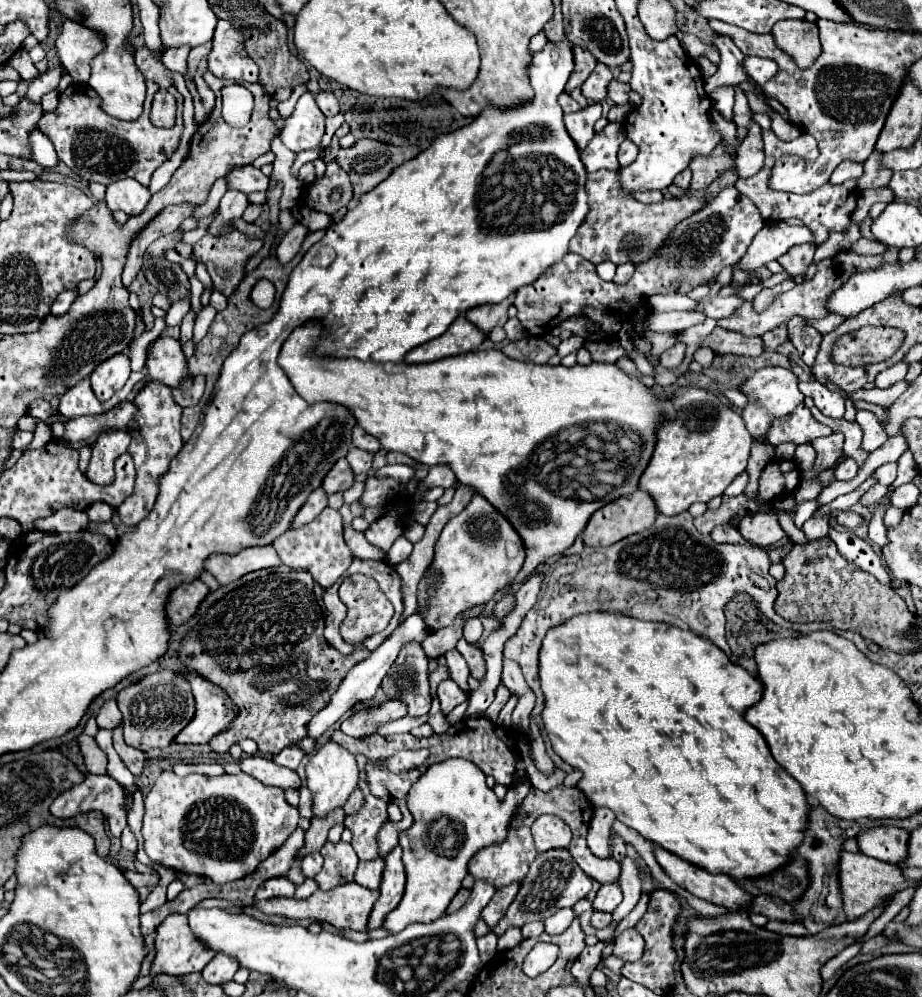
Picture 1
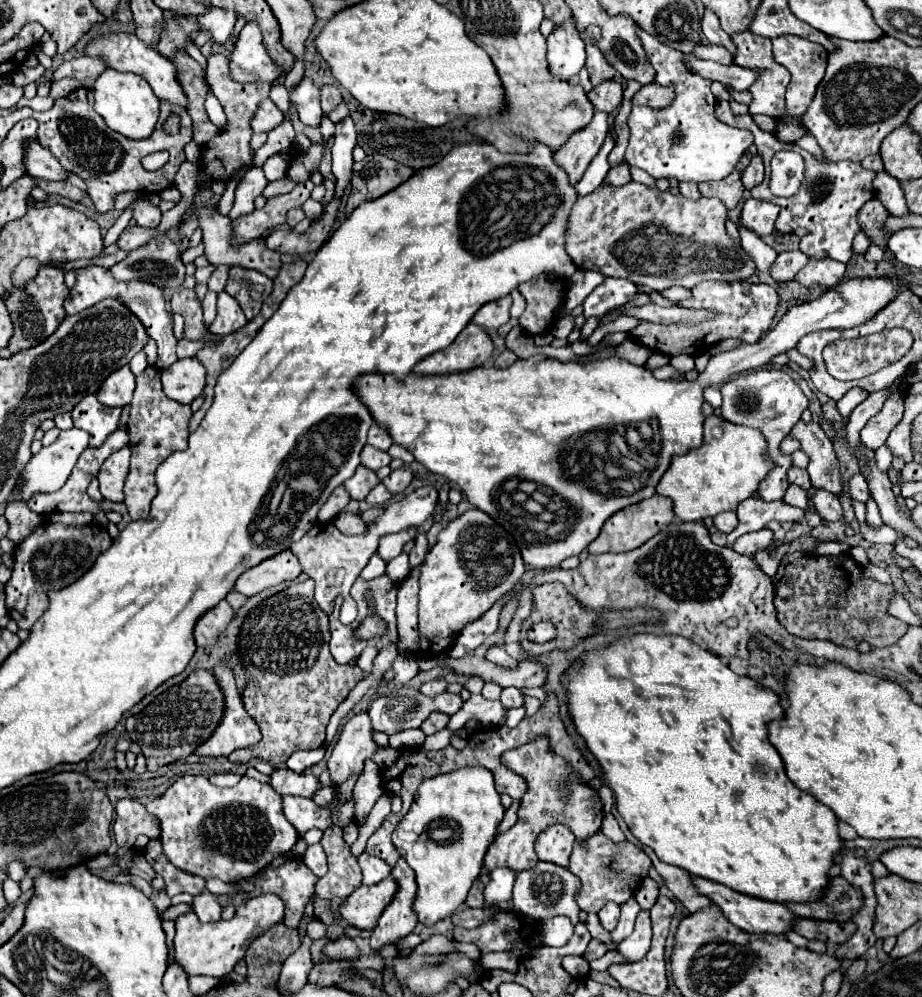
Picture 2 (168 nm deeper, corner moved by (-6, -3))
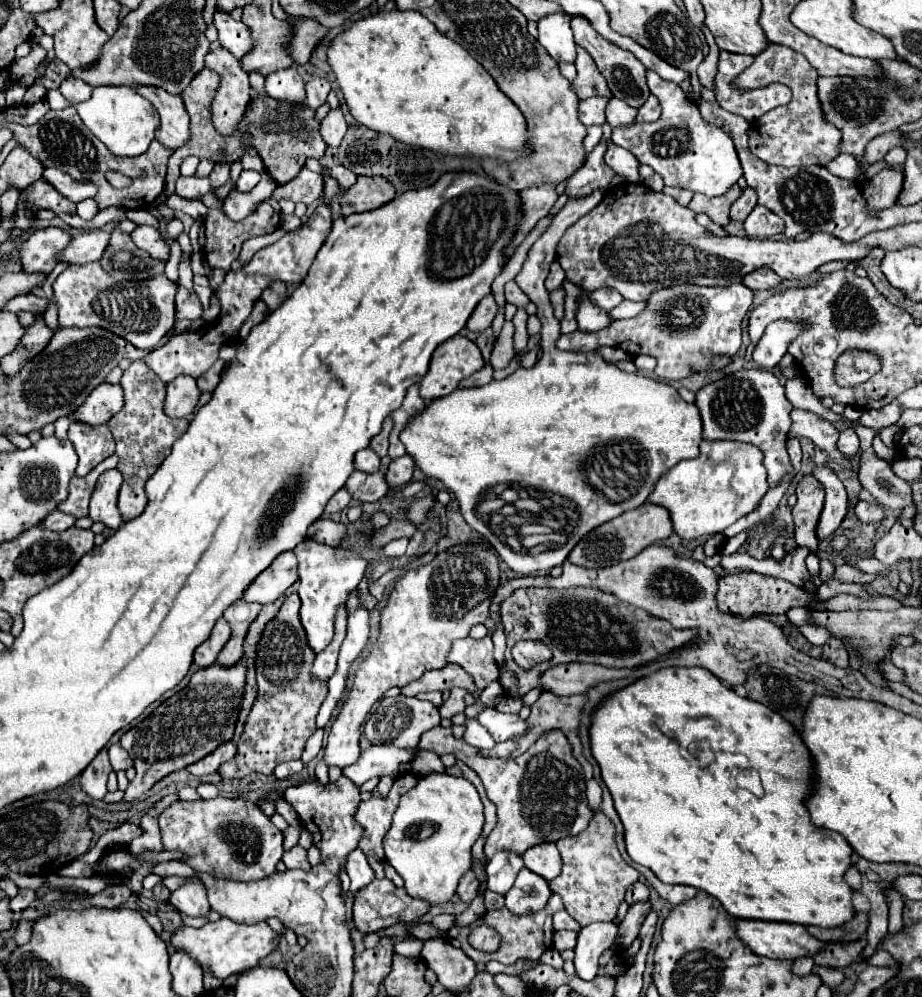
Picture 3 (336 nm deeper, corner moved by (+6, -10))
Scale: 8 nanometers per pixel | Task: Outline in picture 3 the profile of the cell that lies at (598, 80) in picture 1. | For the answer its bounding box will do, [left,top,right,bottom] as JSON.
[578,96,608,126]

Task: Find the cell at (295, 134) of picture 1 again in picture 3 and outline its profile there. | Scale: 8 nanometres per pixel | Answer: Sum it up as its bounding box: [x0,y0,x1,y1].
[264,68,306,102]

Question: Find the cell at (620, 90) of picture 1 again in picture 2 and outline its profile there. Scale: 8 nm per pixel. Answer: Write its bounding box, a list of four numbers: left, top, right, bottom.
[632,83,672,107]

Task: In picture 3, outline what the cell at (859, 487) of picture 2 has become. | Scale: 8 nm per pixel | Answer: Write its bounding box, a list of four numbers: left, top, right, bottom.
[856,502,886,524]

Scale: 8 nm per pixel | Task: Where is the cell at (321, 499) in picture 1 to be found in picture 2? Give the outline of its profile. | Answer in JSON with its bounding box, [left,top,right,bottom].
[318,487,350,523]

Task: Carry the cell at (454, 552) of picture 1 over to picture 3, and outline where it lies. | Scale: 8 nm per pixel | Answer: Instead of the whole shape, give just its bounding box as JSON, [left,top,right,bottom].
[324,544,498,766]

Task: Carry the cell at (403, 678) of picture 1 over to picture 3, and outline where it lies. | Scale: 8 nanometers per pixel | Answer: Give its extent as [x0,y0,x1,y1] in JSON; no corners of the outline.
[418,726,592,858]

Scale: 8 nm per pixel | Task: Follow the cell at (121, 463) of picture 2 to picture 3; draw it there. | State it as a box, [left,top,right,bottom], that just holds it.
[90,470,122,530]

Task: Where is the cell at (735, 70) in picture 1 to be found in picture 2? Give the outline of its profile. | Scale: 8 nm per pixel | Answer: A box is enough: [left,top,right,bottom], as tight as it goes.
[702,9,736,55]

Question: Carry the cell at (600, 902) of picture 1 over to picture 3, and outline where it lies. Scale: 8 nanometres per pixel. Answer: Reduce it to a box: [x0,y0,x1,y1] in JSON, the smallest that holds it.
[574,922,618,980]

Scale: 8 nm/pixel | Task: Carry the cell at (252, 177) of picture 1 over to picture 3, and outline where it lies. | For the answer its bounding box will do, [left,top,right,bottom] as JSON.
[274,168,324,206]

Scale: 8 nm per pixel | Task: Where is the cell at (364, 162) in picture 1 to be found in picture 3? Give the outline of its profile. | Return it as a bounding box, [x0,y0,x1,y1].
[342,178,396,214]

